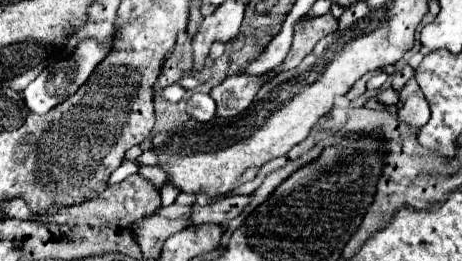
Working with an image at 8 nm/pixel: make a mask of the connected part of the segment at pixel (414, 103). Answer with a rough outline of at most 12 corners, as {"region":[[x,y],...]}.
{"region":[[412,77],[400,91],[398,117],[412,127],[430,119],[430,105]]}

